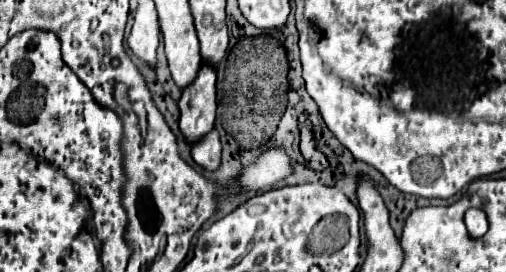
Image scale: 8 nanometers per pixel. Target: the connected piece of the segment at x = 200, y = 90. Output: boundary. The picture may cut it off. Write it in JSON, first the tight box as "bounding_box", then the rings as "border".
{"bounding_box":[180,63,216,143],"border":[[[202,63],[196,79],[182,89],[180,129],[188,143],[202,137],[216,121],[216,69]]]}

